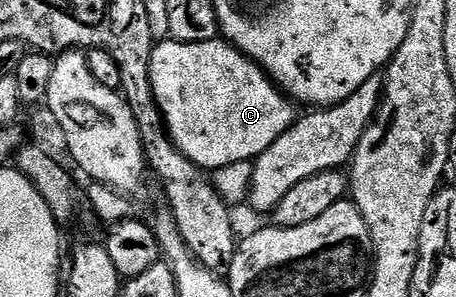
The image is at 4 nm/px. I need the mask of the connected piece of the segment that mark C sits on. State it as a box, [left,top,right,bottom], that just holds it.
[150,38,296,170]

